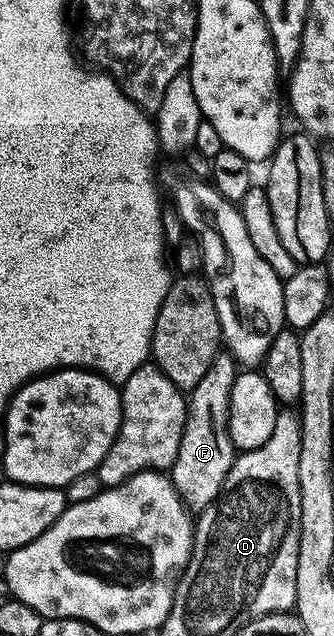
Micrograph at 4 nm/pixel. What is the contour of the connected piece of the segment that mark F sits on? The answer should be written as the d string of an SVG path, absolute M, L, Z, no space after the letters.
M218 355L210 370L206 370L202 382L191 388L186 396L188 413L170 479L184 507L192 514L203 512L219 498L226 474L232 468L234 449L232 439L228 437L228 402L237 371L238 365L231 355Z

